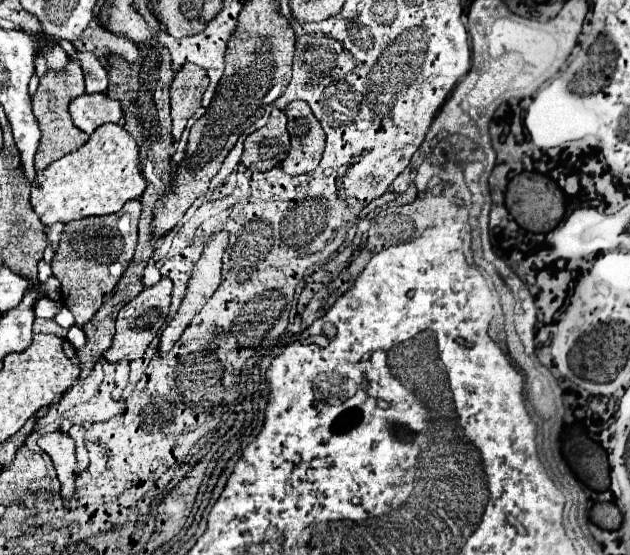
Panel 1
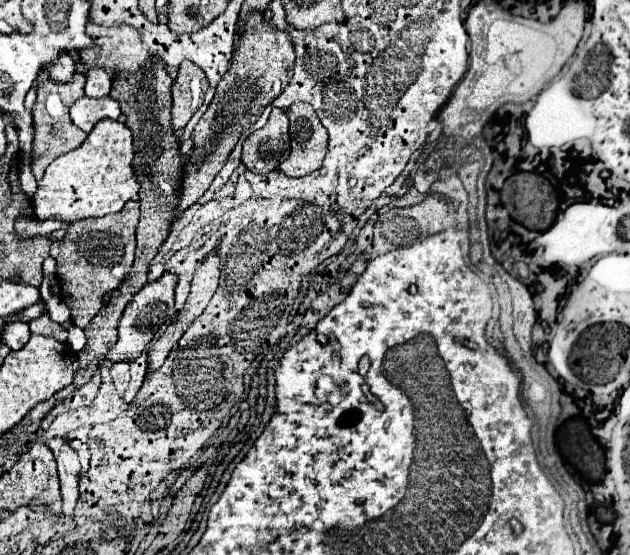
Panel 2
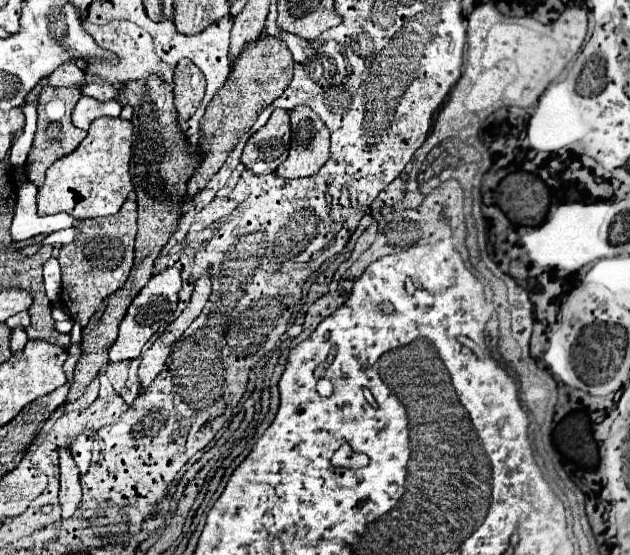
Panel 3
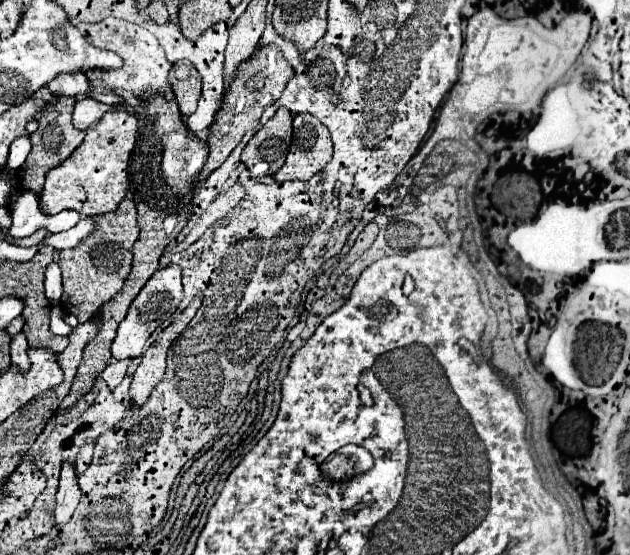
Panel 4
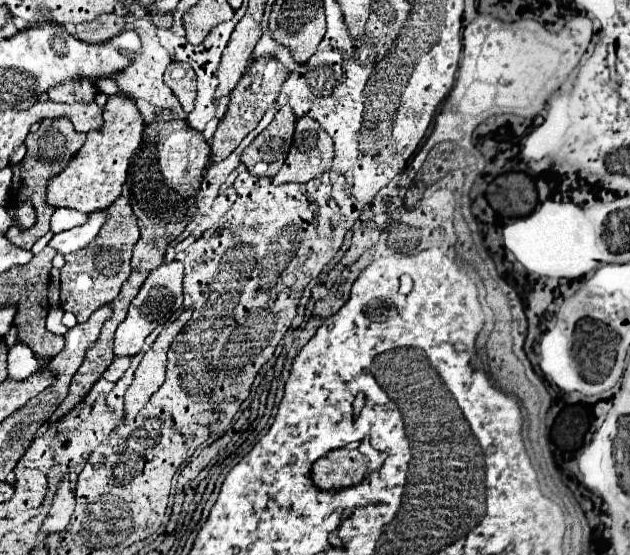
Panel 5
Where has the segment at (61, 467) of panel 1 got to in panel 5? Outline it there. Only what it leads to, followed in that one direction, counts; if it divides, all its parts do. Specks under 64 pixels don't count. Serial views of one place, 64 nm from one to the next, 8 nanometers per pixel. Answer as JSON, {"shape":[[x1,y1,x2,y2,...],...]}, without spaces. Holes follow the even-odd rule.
{"shape":[[64,478,56,496,54,496,54,502,52,502,52,508,44,520,44,526,42,530,46,534,56,534,56,532,62,532,66,526,68,526,68,520,72,516,72,510,74,510,74,492,70,488,70,480]]}

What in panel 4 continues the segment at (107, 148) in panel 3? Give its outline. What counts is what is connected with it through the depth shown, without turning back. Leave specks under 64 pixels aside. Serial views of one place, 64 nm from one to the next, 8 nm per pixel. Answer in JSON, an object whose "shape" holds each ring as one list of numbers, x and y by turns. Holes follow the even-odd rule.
{"shape":[[116,104,114,110,106,112,100,122,96,122,92,128,86,130,84,142,74,150,74,154,60,164,60,168,52,168,46,176,44,192,40,196,40,210,46,214,56,214,60,210,76,210,82,216,100,216,106,212,116,210,120,200,126,196,128,190,128,162,130,154,138,140,138,118,136,114,128,112,124,104]]}

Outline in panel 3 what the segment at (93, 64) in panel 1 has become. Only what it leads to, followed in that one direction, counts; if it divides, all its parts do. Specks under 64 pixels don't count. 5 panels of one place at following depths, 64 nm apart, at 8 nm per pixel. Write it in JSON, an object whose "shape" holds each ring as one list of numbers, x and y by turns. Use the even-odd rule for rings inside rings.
{"shape":[[100,78,92,80,90,84,86,84,86,86,82,88,82,94,86,94,86,96,92,96,92,98,96,98,98,102,116,100,116,96,118,96,116,88,110,88,110,84,104,84,104,80,100,80]]}

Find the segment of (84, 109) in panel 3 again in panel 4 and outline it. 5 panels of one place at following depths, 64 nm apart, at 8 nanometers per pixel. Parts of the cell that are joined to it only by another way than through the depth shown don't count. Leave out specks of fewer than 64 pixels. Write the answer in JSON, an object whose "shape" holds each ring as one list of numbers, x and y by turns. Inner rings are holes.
{"shape":[[78,98,76,104,74,104,74,112,72,112,72,118,74,118,74,128,78,130,88,130,92,124,96,124,108,110,112,110,112,106,108,104,100,104,92,98]]}

